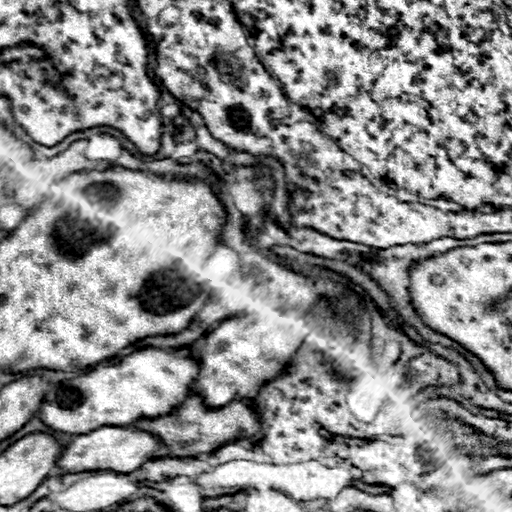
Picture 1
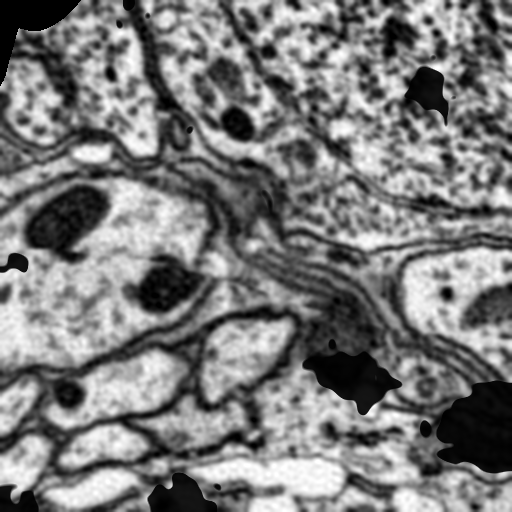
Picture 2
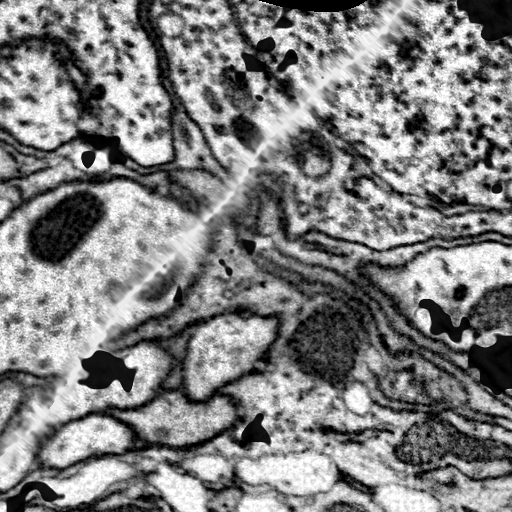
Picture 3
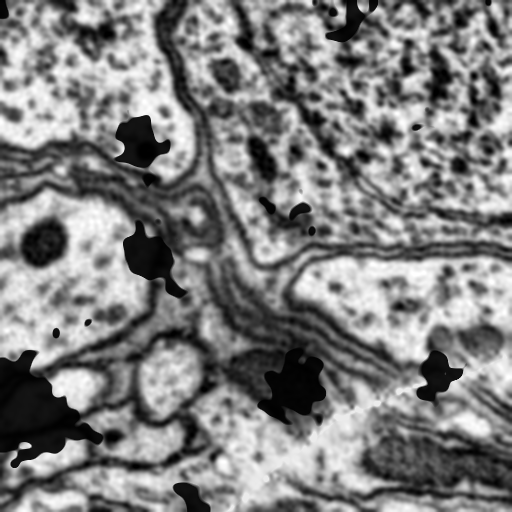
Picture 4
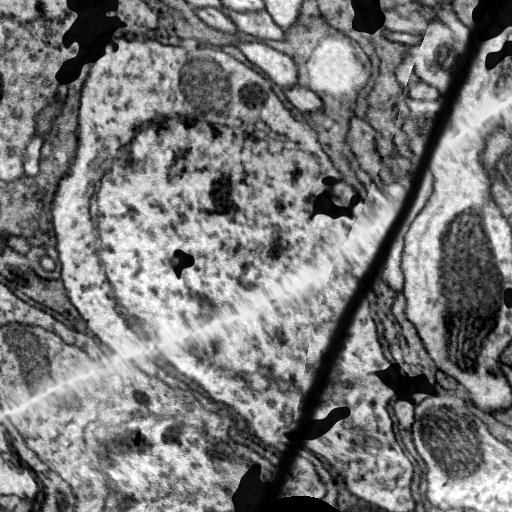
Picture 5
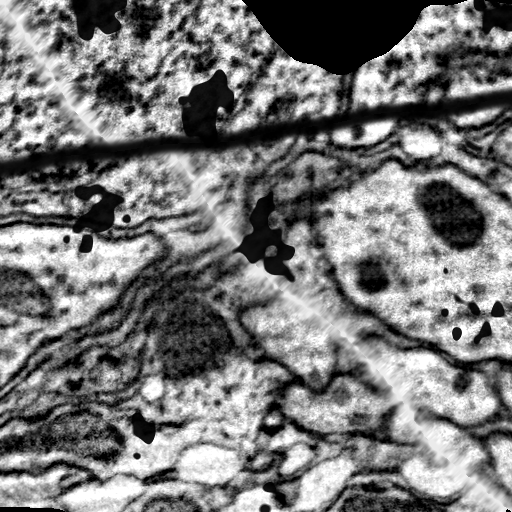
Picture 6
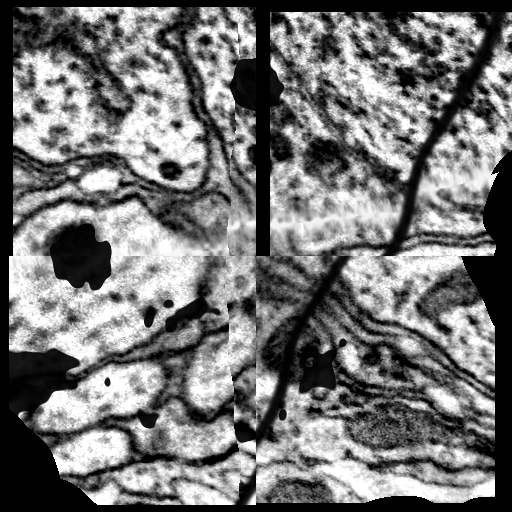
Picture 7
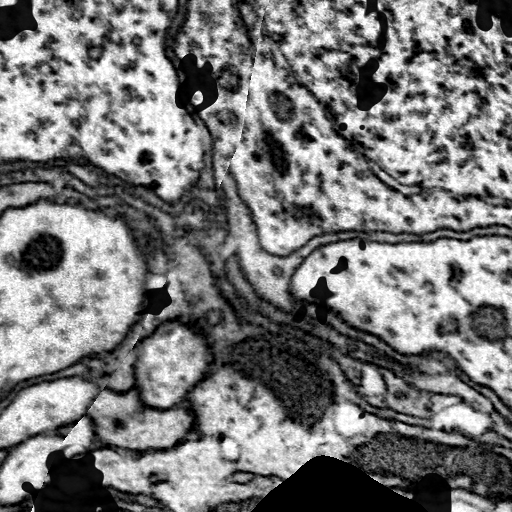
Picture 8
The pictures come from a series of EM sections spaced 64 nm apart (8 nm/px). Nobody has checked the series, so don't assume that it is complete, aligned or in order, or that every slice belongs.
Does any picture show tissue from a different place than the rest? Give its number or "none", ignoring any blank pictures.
5

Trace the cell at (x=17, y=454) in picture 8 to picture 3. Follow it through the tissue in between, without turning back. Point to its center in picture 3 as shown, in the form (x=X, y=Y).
(x=96, y=435)

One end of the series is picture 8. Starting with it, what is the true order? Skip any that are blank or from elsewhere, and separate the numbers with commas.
8, 4, 7, 6, 3, 2, 1

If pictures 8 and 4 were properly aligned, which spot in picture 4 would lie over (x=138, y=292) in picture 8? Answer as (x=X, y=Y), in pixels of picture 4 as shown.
(x=137, y=284)

